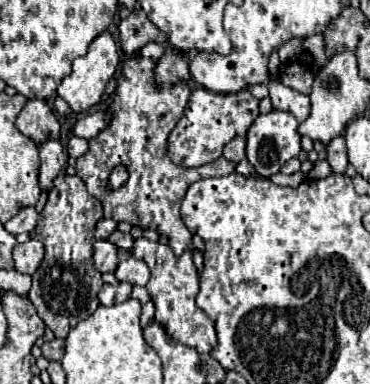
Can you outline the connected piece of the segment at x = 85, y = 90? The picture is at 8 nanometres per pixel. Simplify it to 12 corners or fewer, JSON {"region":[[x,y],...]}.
{"region":[[108,30],[58,86],[74,112],[100,102],[120,56]]}

